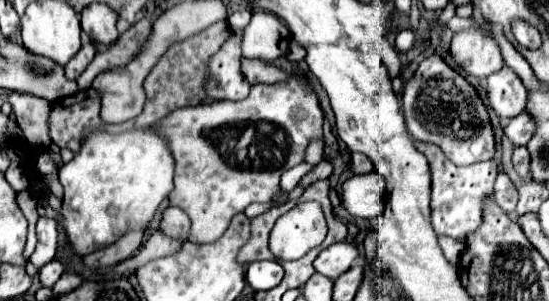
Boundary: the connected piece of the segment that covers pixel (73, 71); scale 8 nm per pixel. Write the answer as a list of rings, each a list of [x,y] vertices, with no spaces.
[[[83,33],[81,35],[81,41],[83,41],[83,47],[79,49],[79,53],[65,65],[65,77],[67,79],[71,79],[71,81],[75,81],[83,71],[85,71],[85,67],[93,61],[93,57],[95,57],[95,45],[91,43],[91,39]]]

